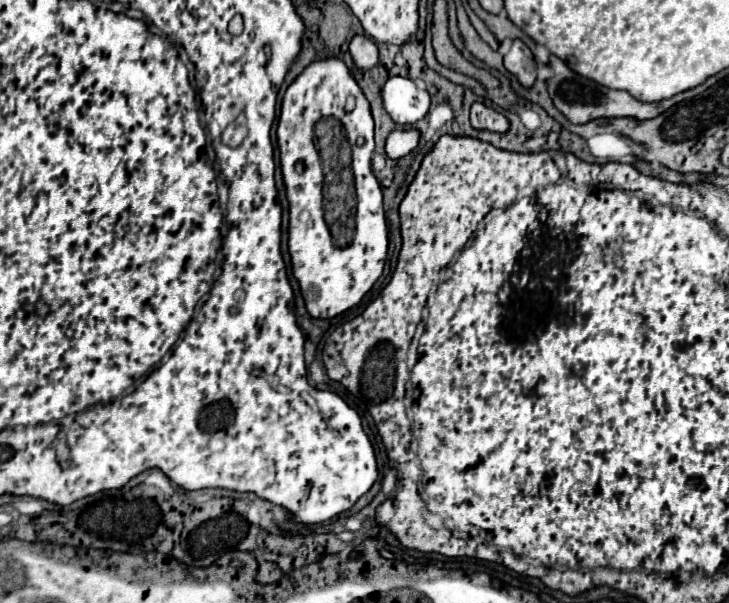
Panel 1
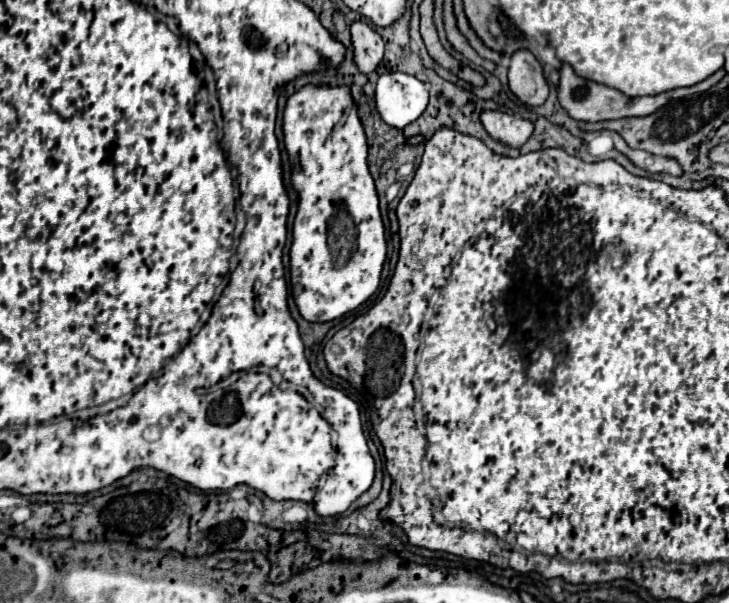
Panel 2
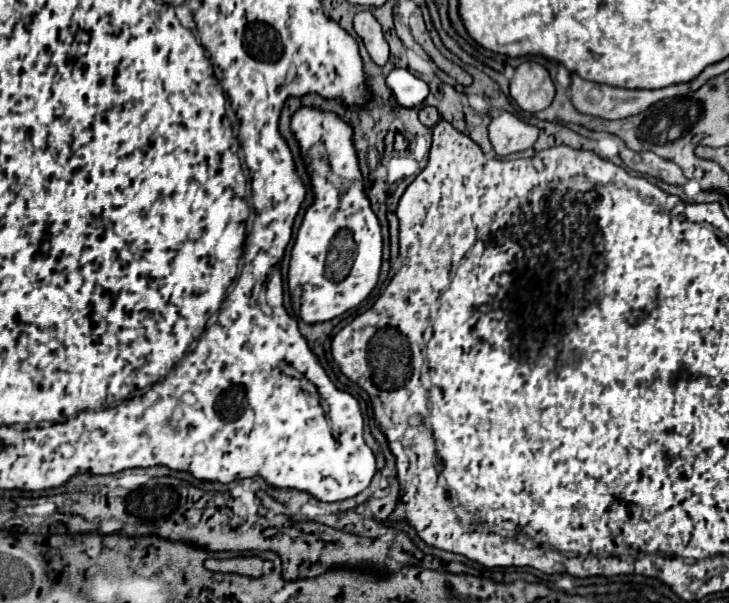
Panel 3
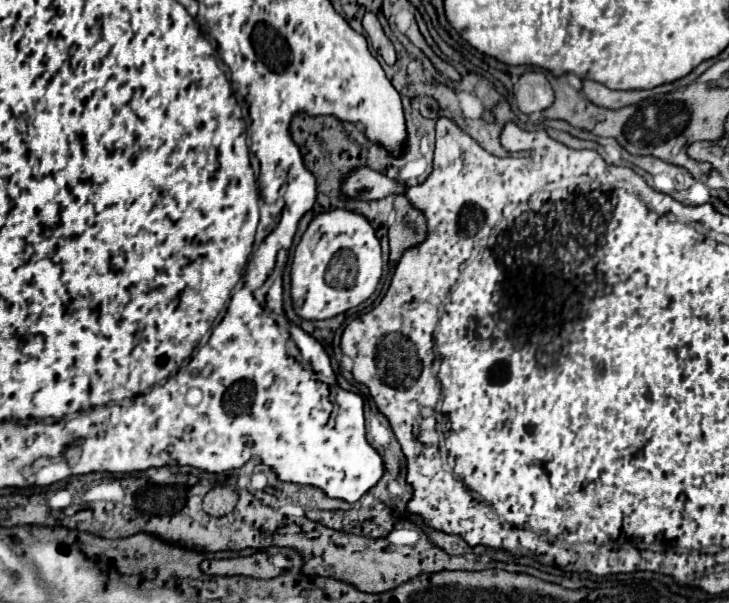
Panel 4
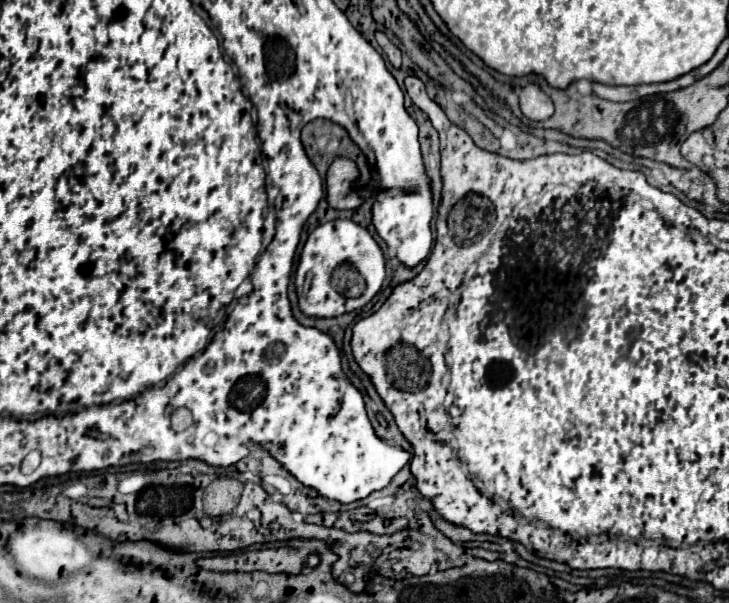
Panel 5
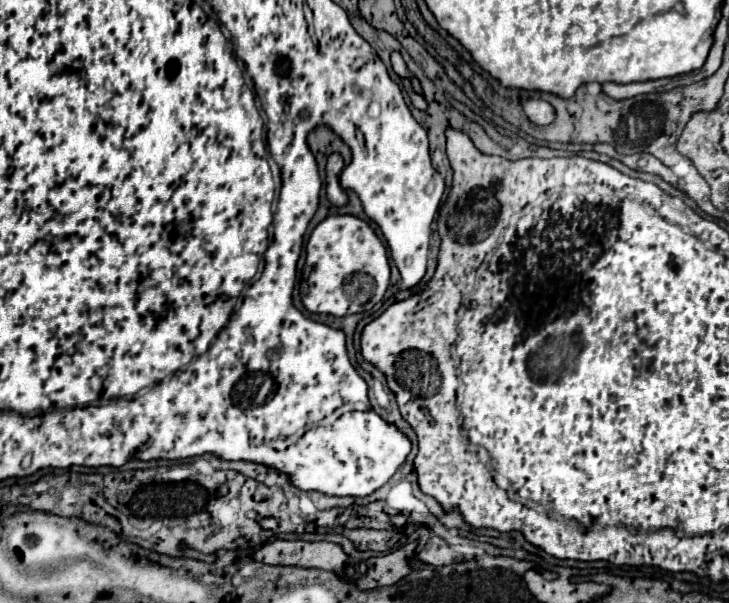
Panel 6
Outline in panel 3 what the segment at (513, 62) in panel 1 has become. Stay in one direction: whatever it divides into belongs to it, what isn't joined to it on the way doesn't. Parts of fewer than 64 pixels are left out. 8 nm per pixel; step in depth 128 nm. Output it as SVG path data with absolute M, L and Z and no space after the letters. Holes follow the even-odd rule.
M522 62L510 82L510 96L526 112L540 112L554 100L554 84L538 62Z

